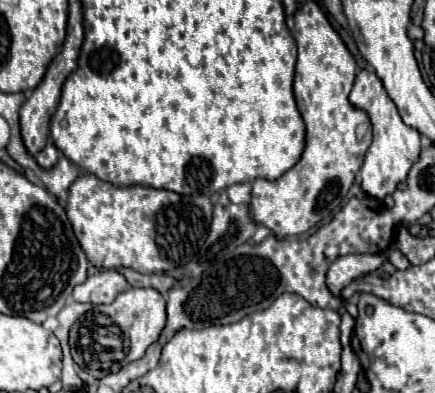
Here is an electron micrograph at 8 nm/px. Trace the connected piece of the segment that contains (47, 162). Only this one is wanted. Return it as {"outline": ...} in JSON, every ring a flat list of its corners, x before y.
{"outline":[[51,142,45,146,45,150,41,150,41,152,35,156,37,164,39,164,43,170,51,170,51,168,57,164,57,158,59,158,57,148,55,148]]}

